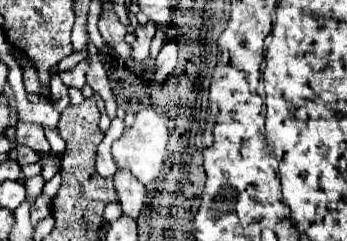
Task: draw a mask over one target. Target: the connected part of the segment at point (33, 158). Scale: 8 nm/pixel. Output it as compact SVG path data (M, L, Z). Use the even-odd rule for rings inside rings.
M18 146L18 148L16 148L16 162L18 162L20 166L34 164L34 162L38 162L38 160L40 160L40 156L38 156L32 148L28 148L28 146Z

